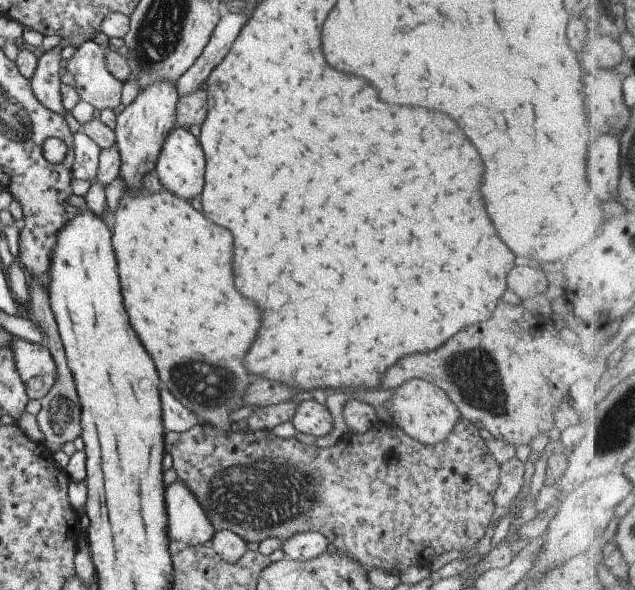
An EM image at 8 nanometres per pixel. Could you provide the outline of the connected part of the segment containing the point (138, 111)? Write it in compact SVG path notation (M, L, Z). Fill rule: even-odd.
M154 83L148 85L115 118L115 147L119 154L119 177L124 180L125 190L140 191L141 179L154 172L157 156L167 139L168 133L176 126L175 110L178 99L174 83Z

